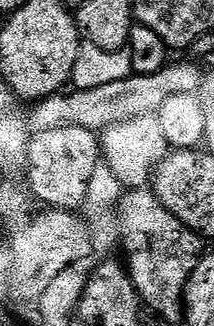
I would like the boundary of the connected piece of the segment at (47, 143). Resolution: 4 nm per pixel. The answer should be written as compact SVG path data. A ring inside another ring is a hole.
M61 126L34 133L27 142L26 187L30 195L49 208L82 209L93 170L101 163L101 140L81 126Z

